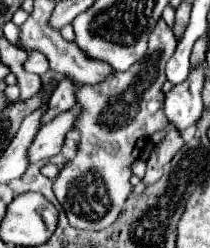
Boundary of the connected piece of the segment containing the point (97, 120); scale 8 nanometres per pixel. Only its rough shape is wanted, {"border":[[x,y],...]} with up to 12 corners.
{"border":[[172,28],[98,84],[74,82],[76,156],[54,180],[74,228],[100,230],[164,114]]}

